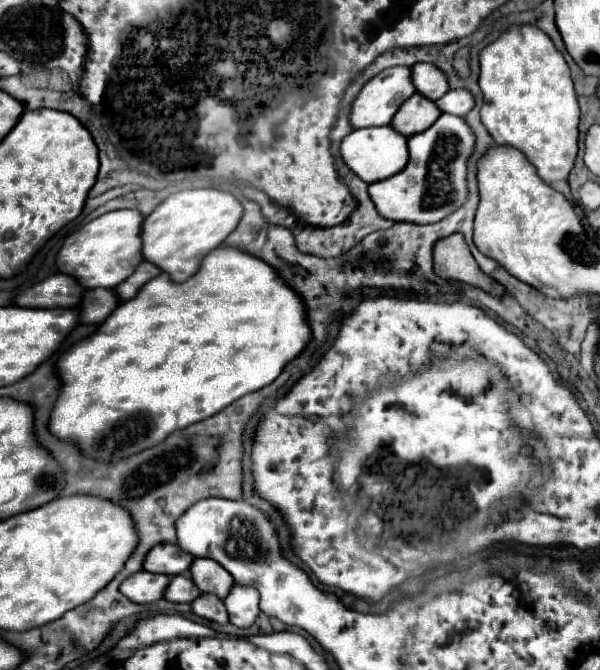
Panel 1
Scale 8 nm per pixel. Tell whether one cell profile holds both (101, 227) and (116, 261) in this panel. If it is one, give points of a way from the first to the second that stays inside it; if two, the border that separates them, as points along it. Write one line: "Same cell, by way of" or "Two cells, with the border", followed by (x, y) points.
Same cell, by way of (111, 236), (110, 258)

